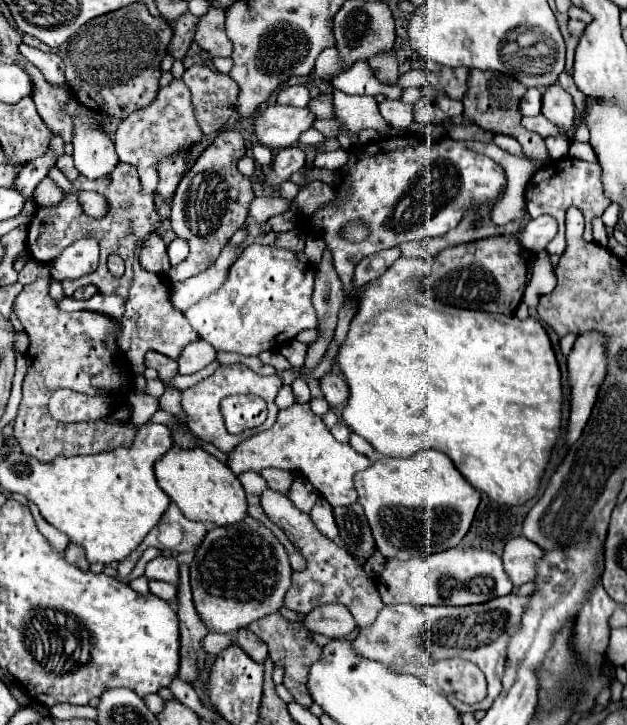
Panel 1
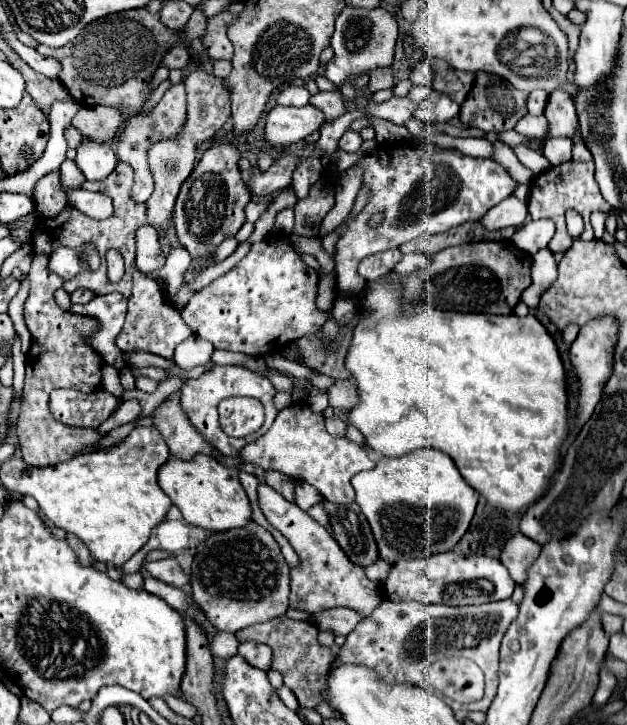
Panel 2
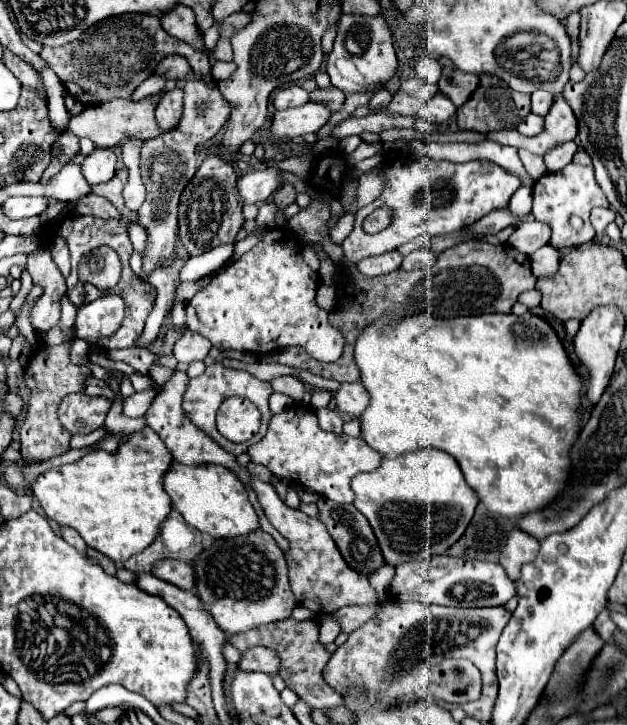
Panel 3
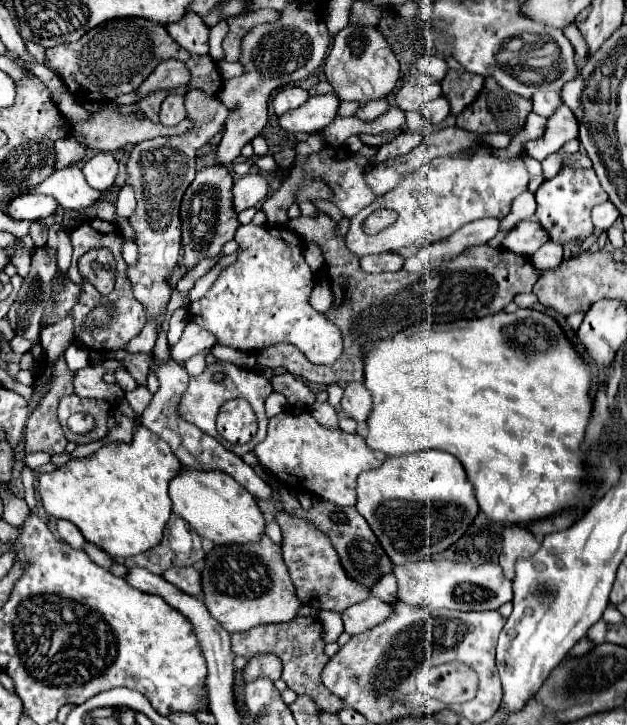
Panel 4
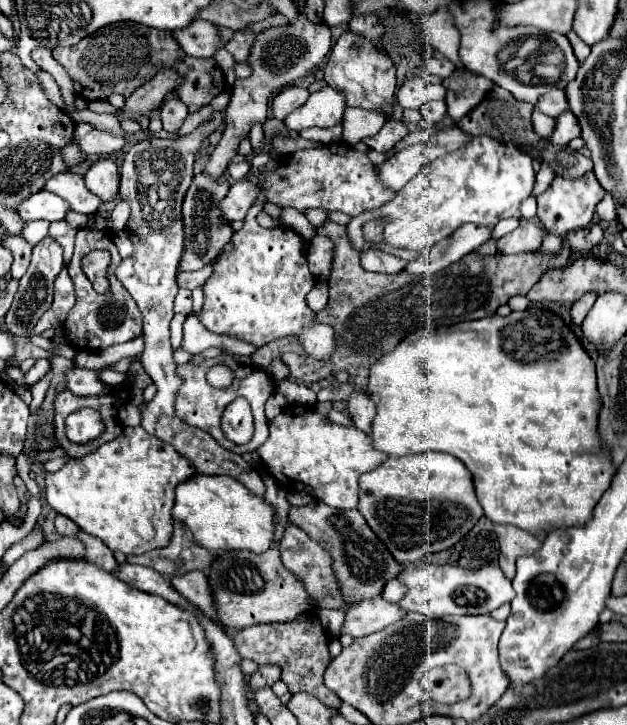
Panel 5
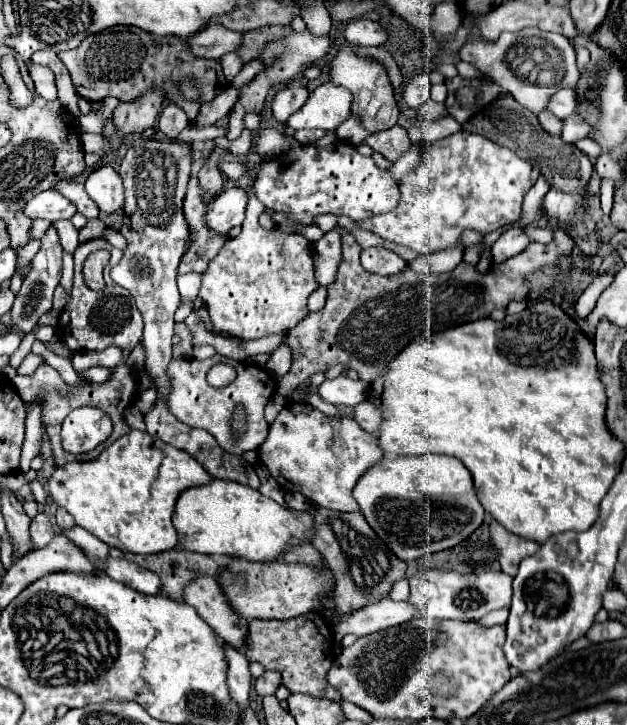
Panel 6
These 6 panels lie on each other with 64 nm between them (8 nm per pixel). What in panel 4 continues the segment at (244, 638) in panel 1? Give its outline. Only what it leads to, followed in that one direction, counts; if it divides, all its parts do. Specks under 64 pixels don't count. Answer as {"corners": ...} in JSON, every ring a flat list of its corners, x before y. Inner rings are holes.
{"corners":[[256,656,256,658,250,658,242,674,246,682,252,682,256,678,270,678,274,682,282,674,282,664,280,660,276,660,276,656]]}

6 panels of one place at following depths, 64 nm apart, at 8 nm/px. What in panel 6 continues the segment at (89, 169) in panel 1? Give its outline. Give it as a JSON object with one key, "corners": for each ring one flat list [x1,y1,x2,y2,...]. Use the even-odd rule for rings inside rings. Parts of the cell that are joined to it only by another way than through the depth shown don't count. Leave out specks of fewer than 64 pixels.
{"corners":[[112,166,96,168,88,176,84,188,86,188,86,194,98,204,98,208,104,214,116,214,118,210,124,208,122,178]]}

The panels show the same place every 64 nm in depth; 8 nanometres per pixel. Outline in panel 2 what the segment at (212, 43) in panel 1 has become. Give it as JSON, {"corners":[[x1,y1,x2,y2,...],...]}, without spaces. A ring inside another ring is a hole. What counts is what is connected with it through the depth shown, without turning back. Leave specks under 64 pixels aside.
{"corners":[[222,12,214,18,208,18,208,30,206,30,206,36,202,36,202,40,212,60,232,60,232,44,226,32,234,20,236,20,236,14,232,12]]}

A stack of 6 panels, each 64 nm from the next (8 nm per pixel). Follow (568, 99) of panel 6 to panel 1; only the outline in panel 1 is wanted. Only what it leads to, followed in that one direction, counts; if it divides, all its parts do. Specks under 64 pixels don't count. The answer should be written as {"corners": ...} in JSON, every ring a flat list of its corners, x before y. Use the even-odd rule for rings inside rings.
{"corners":[[532,88,524,94,524,100,520,102,520,110,524,116,538,116,542,108,542,92]]}

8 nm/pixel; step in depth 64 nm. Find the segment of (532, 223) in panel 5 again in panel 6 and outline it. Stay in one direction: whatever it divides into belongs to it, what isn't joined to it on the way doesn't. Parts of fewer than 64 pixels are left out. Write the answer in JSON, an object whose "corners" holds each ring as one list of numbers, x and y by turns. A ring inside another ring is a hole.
{"corners":[[508,230,508,232,504,232,494,244,492,244,492,248,490,248,490,264,502,264,502,262,506,262,508,258,512,258,512,256,516,256,516,254,520,254,526,246,530,244,530,240,528,240,528,236,524,234,524,230]]}

